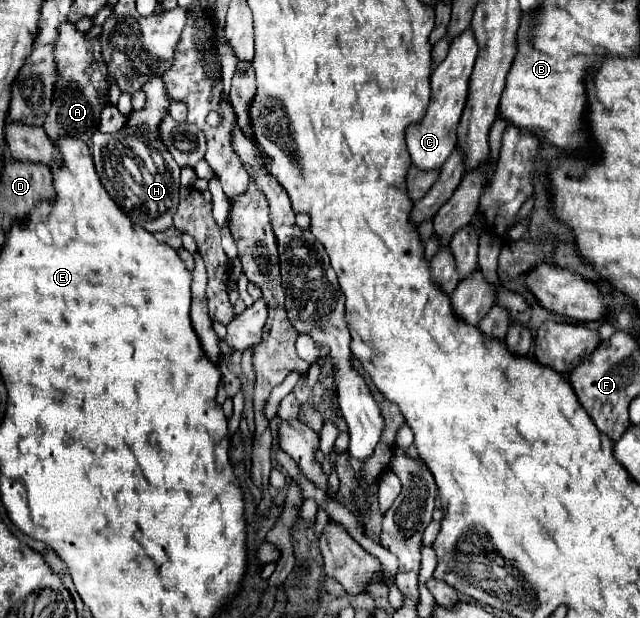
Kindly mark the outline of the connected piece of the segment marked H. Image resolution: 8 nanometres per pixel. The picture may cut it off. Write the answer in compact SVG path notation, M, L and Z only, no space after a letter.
M151 77L141 91L147 97L145 107L129 113L125 129L119 129L117 133L109 135L103 135L99 131L93 133L91 153L101 183L113 197L113 201L135 225L143 227L149 233L157 233L173 225L173 213L177 211L179 201L179 165L175 163L173 155L165 149L157 133L161 117L169 113L169 97L165 93L163 77Z

